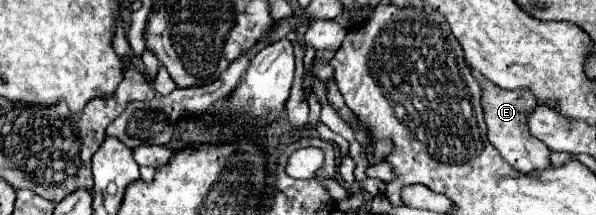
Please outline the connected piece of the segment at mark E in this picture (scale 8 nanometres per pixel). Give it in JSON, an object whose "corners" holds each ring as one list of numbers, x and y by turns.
{"corners":[[483,80,481,104,483,104,485,124,487,124,487,138,489,142,499,150,499,154,521,174,531,174,535,170,547,168,549,162,549,150,541,140,531,136,527,128,529,114,537,108,537,100,527,90,503,90,489,80]]}

